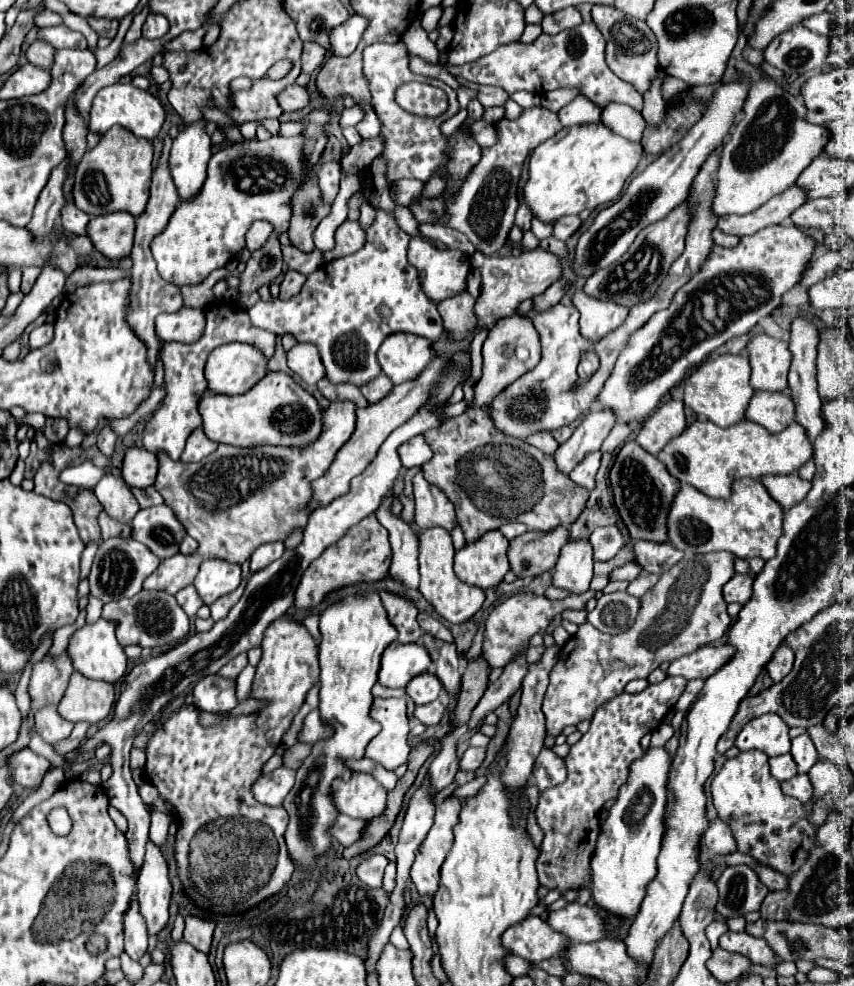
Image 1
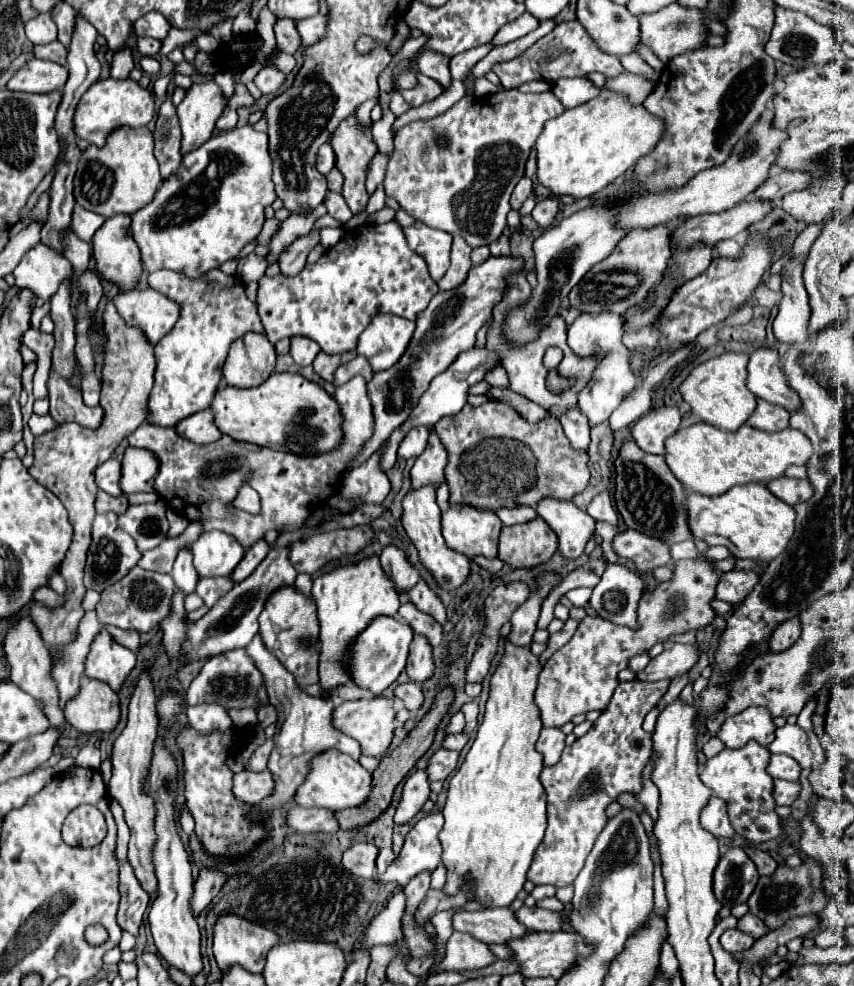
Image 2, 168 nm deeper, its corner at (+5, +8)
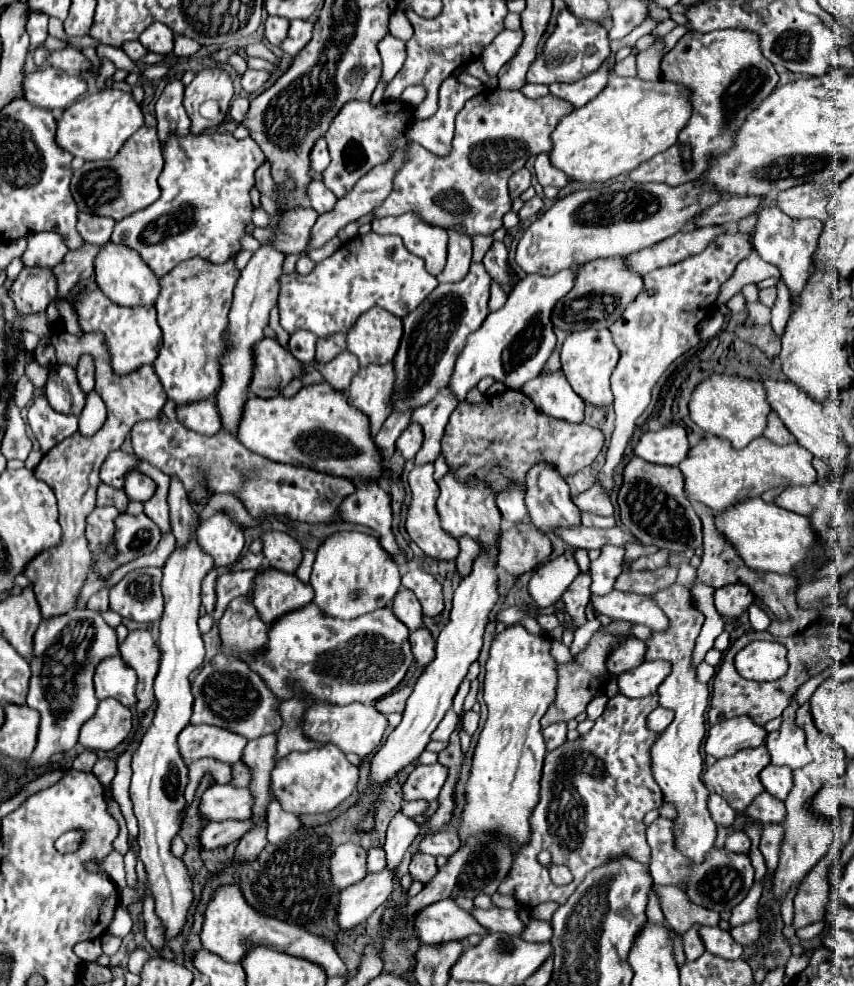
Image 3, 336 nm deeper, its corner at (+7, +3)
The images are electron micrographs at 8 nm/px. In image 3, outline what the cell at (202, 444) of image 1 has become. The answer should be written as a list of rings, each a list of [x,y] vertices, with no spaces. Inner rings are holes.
[[[207,398],[203,402],[191,402],[177,410],[179,422],[197,434],[217,434],[219,426],[219,410],[215,410],[215,400]]]

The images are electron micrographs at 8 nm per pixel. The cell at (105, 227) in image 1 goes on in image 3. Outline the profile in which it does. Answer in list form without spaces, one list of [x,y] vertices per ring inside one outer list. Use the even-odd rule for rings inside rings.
[[[115,242],[101,246],[99,254],[95,256],[95,280],[101,292],[105,292],[115,304],[123,306],[153,304],[159,294],[159,280],[155,274],[151,274],[151,268],[147,268],[135,250],[127,250],[127,246],[115,246]]]

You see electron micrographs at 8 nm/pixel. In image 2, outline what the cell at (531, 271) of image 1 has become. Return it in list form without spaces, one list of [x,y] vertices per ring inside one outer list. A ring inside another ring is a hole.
[[[489,257],[481,265],[471,267],[467,279],[461,285],[437,293],[431,299],[429,307],[417,315],[417,327],[403,357],[393,367],[375,373],[367,385],[373,403],[375,433],[373,441],[365,445],[365,453],[361,453],[361,457],[357,457],[357,461],[353,461],[349,469],[361,465],[361,461],[365,461],[365,457],[369,457],[369,453],[373,453],[377,445],[381,445],[381,441],[385,441],[397,427],[407,421],[421,395],[427,391],[431,379],[437,373],[445,371],[457,359],[457,353],[461,353],[461,349],[471,349],[475,345],[477,331],[491,317],[495,303],[505,293],[505,273],[509,273],[509,269],[523,269],[523,261],[519,257]]]

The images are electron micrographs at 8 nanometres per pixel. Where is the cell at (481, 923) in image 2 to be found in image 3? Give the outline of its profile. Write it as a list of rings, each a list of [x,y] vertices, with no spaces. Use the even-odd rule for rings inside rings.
[[[441,900],[421,910],[413,918],[413,932],[425,944],[453,942],[455,938],[467,940],[471,934],[489,934],[489,930],[483,930],[479,922],[475,922],[475,918],[453,900]]]

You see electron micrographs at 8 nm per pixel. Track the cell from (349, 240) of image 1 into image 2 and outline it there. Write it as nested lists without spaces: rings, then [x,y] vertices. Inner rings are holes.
[[[327,191],[327,195],[325,195],[325,207],[327,207],[327,213],[331,217],[335,217],[337,221],[341,221],[343,225],[353,217],[351,209],[345,205],[345,199],[339,193],[335,193],[335,191]]]

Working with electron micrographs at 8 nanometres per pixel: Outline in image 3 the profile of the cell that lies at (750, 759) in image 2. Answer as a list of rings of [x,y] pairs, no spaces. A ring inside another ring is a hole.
[[[757,746],[757,748],[747,748],[747,750],[739,750],[737,754],[729,756],[729,758],[721,758],[717,760],[713,766],[709,766],[703,774],[703,782],[707,788],[711,788],[715,794],[719,794],[721,798],[727,800],[727,804],[731,808],[735,808],[737,814],[743,814],[745,808],[755,800],[755,796],[759,796],[763,790],[763,784],[759,780],[759,772],[769,764],[769,754],[765,746]]]

